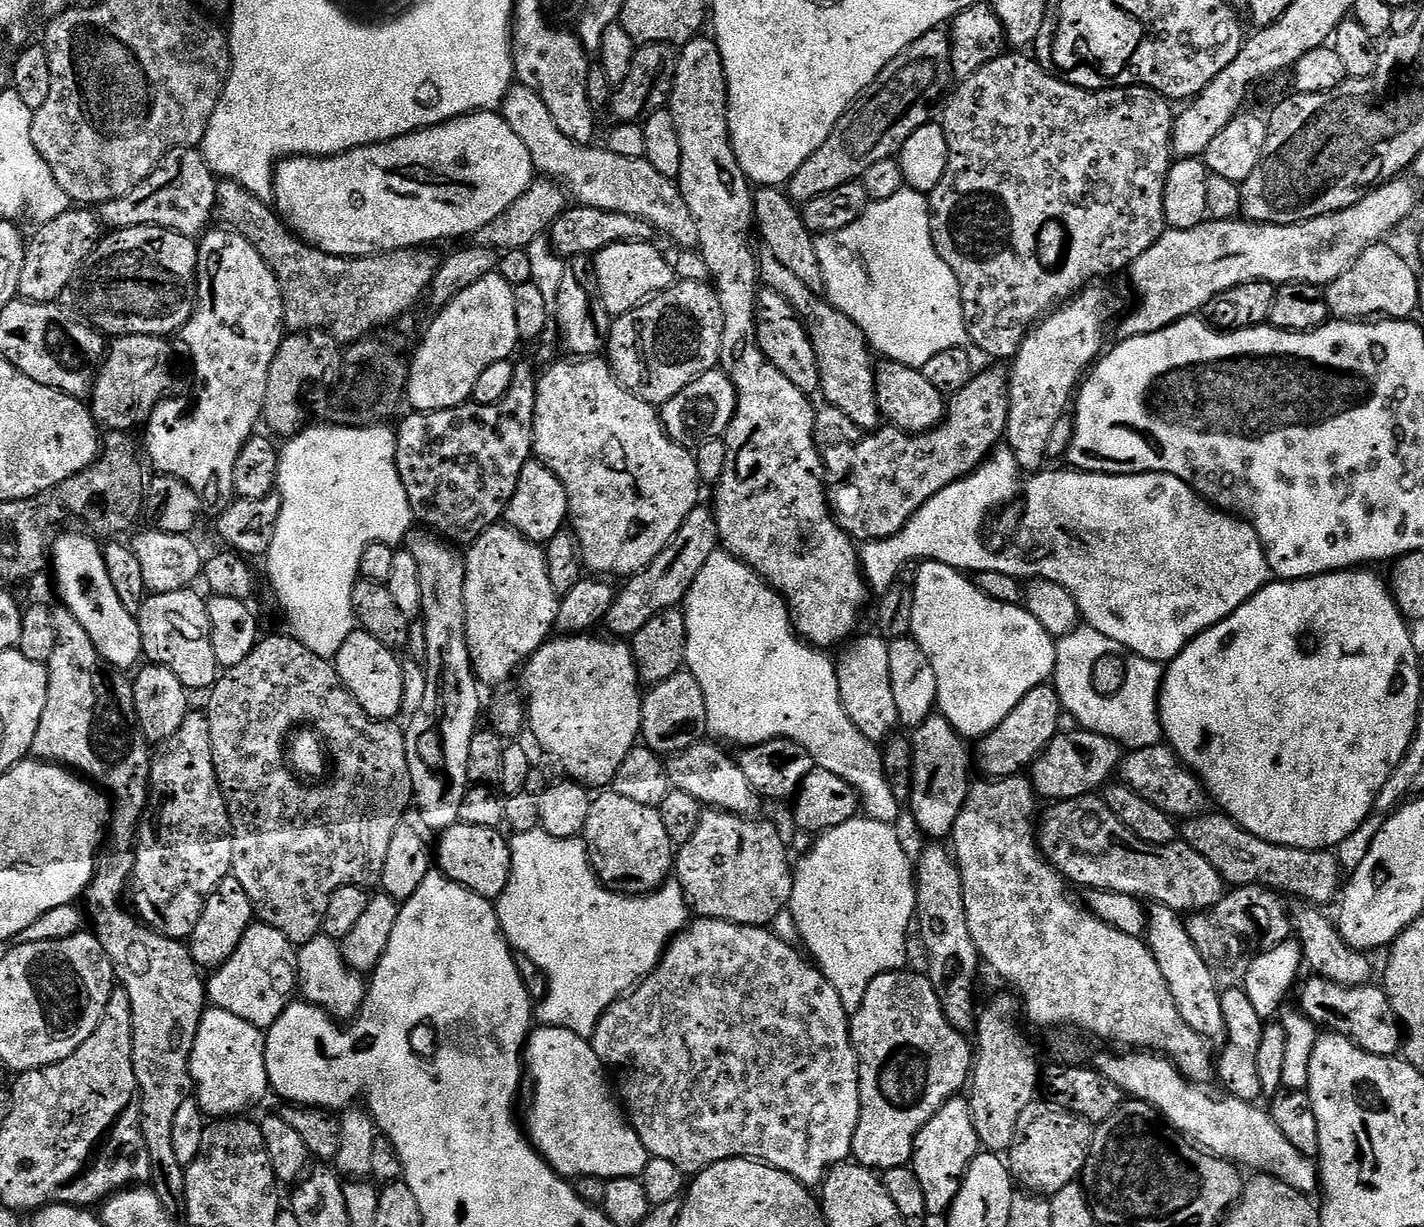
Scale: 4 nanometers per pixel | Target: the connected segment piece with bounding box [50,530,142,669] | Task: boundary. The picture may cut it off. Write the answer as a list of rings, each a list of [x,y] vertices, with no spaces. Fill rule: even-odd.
[[[73,531],[57,536],[50,549],[50,572],[52,568],[56,575],[56,588],[60,591],[61,602],[68,607],[67,615],[82,626],[105,665],[135,669],[142,660],[137,617],[127,613],[119,600],[107,572],[101,545],[86,534],[74,536],[70,532]]]

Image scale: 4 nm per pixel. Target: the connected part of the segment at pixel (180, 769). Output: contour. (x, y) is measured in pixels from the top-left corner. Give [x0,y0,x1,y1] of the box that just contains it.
[130,711,232,942]

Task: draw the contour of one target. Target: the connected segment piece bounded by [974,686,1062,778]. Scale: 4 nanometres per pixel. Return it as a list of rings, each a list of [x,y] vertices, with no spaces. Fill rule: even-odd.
[[[1041,686],[1030,690],[1014,710],[1010,710],[1007,718],[990,734],[979,741],[980,749],[974,752],[974,760],[980,763],[980,768],[988,778],[1003,778],[1023,773],[1044,753],[1051,740],[1055,740],[1060,728],[1062,709],[1055,691],[1050,686]]]

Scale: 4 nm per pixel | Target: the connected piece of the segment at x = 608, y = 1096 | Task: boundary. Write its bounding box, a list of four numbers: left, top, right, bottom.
[522,1027,650,1182]

